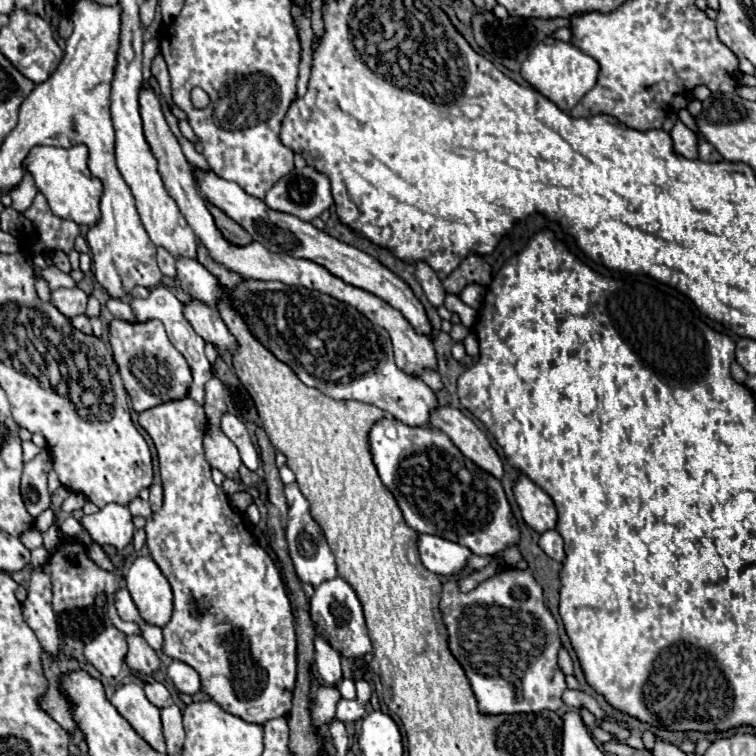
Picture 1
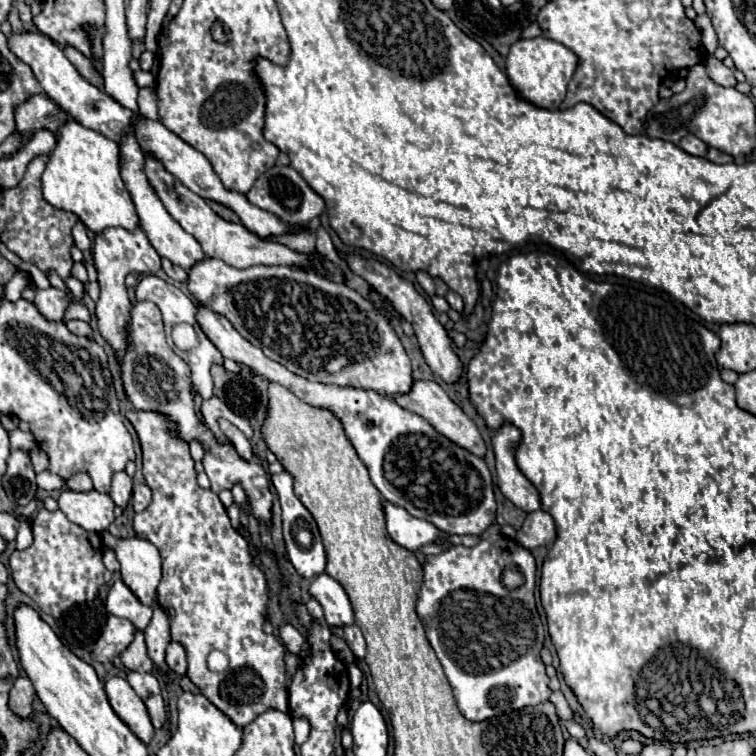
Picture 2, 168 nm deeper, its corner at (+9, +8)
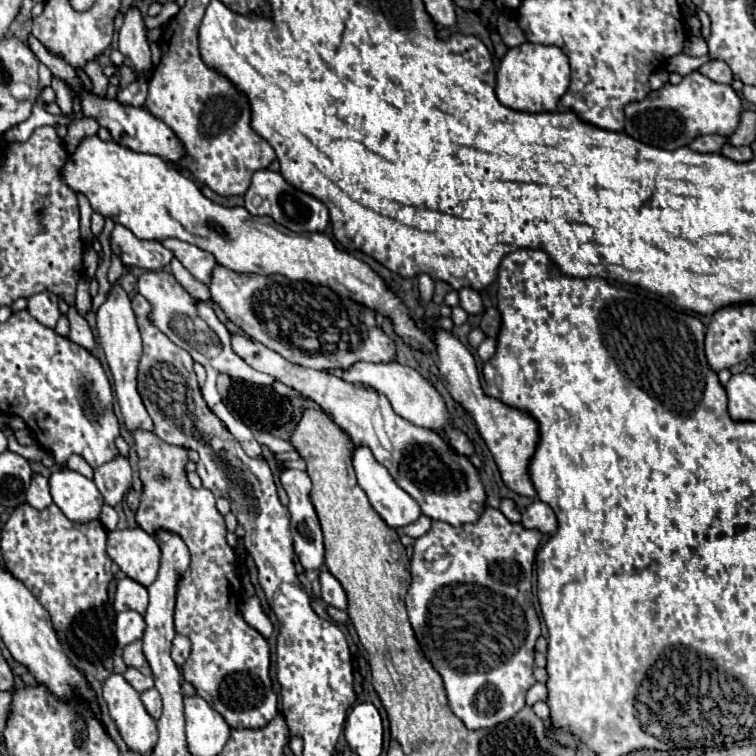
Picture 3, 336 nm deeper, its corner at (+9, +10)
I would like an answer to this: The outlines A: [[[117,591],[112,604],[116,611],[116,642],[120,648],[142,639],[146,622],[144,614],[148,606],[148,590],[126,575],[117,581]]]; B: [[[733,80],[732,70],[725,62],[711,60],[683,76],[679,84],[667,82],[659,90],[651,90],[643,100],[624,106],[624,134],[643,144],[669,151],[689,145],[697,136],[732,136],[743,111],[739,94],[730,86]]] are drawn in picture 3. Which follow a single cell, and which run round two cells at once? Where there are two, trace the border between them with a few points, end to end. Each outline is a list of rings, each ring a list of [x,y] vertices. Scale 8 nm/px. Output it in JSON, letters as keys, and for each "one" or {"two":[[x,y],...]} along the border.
{"A":{"two":[[116,613],[132,609],[143,615]]},"B":{"two":[[695,71],[706,75],[712,81],[729,85]]}}

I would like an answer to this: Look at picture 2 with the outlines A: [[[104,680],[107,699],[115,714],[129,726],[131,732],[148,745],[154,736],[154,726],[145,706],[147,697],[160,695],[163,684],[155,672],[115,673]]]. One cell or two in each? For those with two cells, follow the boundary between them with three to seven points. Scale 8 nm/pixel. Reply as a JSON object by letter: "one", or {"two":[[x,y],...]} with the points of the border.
{"A":{"two":[[125,675],[130,687],[144,701]]}}

